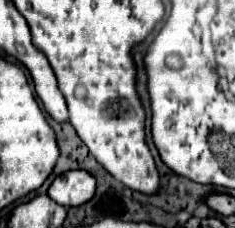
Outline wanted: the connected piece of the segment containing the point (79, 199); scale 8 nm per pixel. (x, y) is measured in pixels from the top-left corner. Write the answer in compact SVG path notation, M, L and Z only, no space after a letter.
M69 170L53 180L47 194L61 206L79 206L93 198L95 178L87 170Z

